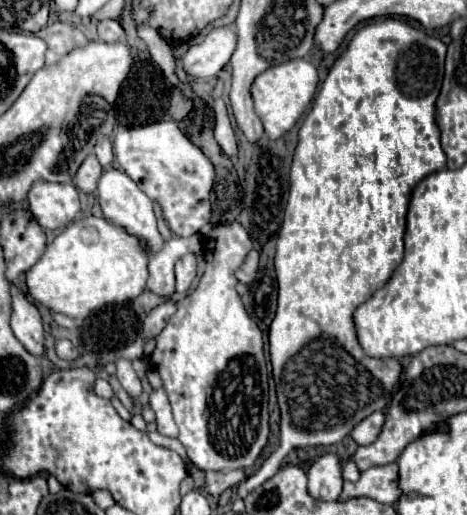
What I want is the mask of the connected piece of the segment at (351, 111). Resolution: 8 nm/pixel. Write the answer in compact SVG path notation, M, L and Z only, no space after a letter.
M385 17L379 21L369 21L367 25L359 27L351 41L347 43L347 49L335 59L335 63L331 65L327 79L321 83L317 97L313 101L311 111L307 113L301 129L299 129L299 141L293 153L293 163L291 163L291 171L289 171L289 181L291 181L291 189L289 189L289 201L285 207L285 219L279 231L279 241L276 244L275 255L275 273L277 283L279 283L279 305L275 313L275 319L269 327L269 353L271 353L271 365L273 365L273 379L277 385L277 397L279 397L279 407L281 407L281 445L275 453L271 453L271 457L259 467L259 471L255 471L253 475L249 475L237 489L237 495L243 499L249 491L253 491L255 487L259 487L263 481L267 481L269 477L273 477L279 467L281 461L285 459L285 455L291 449L299 449L299 447L319 447L319 445L333 445L339 443L361 419L365 419L367 415L371 415L373 411L385 409L385 405L391 399L393 387L399 381L401 375L401 365L397 359L371 359L363 353L361 345L357 343L357 335L355 335L355 327L353 327L353 311L355 307L359 307L365 299L371 297L373 291L381 289L387 279L391 277L393 269L401 263L403 259L403 235L405 235L405 217L407 217L407 207L409 207L409 197L413 187L425 179L427 175L441 171L447 165L447 155L441 147L441 139L439 139L439 127L435 123L435 101L439 97L441 91L441 77L443 77L443 43L431 35L427 35L425 31L411 27L409 23L405 23L403 19L397 17Z

